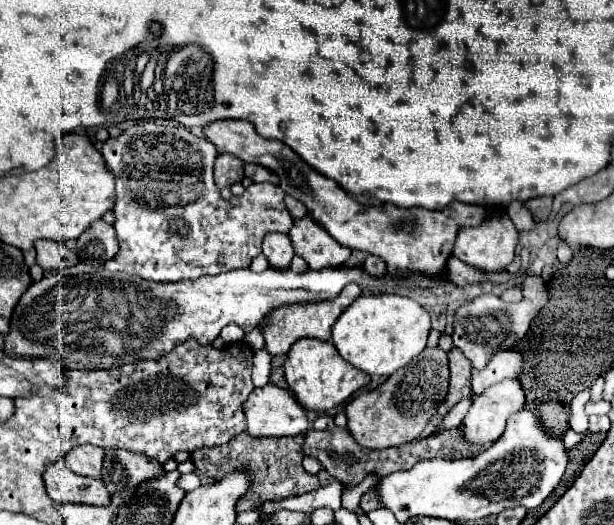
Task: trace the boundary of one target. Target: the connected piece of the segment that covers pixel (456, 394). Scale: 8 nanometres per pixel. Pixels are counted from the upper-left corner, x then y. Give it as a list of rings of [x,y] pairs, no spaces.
[[[453,347],[449,351],[449,369],[451,369],[451,387],[445,397],[445,403],[437,409],[439,415],[445,415],[455,403],[459,403],[465,395],[471,395],[471,361]]]

